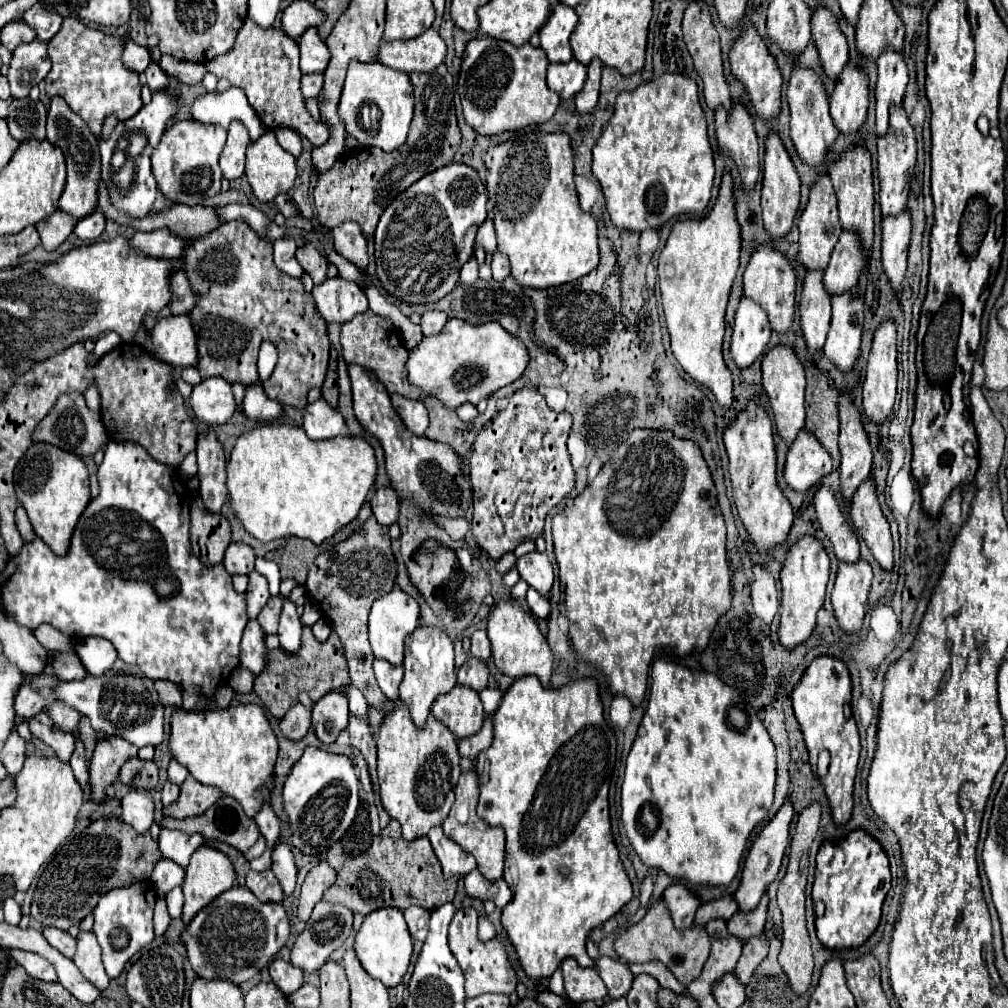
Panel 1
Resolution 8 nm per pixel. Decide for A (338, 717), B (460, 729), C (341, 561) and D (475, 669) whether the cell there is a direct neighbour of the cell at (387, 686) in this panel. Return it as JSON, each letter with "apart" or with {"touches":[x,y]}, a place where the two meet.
{"A":"apart","B":"apart","C":{"touches":[377,682]},"D":"apart"}

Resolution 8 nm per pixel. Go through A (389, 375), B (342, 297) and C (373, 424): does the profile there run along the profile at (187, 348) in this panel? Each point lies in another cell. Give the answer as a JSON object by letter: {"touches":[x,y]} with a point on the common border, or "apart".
{"A":"apart","B":"apart","C":"apart"}

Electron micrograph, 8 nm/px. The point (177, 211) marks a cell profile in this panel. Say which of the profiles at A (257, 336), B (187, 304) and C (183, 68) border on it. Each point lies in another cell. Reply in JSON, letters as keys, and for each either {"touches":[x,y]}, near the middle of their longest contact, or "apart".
{"A":{"touches":[207,233]},"B":"apart","C":"apart"}

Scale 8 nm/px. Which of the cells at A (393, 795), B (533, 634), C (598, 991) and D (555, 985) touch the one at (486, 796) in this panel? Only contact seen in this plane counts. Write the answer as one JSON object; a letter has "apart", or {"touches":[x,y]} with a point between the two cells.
{"A":"apart","B":{"touches":[535,677]},"C":{"touches":[577,961]},"D":{"touches":[549,976]}}

